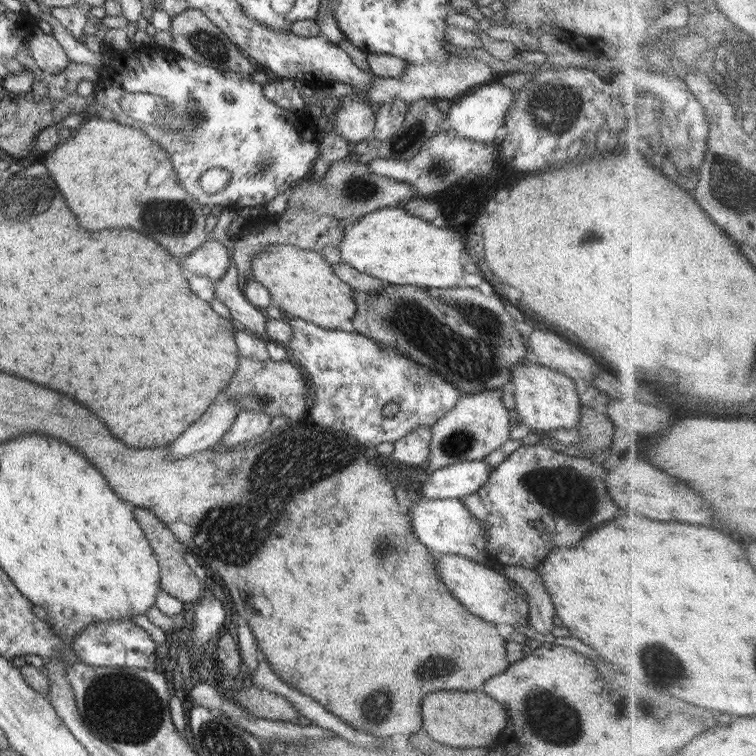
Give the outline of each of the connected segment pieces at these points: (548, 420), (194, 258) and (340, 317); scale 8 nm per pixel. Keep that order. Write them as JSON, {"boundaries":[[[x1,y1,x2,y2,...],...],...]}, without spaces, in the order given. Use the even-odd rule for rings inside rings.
{"boundaries":[[[526,360,511,366,511,381,518,420,530,430,545,436,550,431,569,429,579,423,583,408,579,399,580,385,569,376]],[[214,240,203,242,192,254,182,258,182,268,186,268,188,275,205,276,214,281,222,278,231,264,227,248]],[[271,244,252,258,250,278,268,289,271,300,285,316,307,320,327,329,341,329,355,315,351,286,334,274,333,266,319,252,287,244]]]}

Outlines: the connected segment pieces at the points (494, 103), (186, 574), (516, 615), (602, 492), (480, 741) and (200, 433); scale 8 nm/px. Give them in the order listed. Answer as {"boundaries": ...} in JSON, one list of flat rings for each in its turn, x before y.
{"boundaries":[[[500,82,486,83,474,88,469,94,445,104,446,128,474,142,495,142,504,132,504,118,507,118,507,112,516,100,515,91,518,90,512,90]],[[135,507,133,509,134,518,140,523,153,553,159,562,160,567,160,586,161,590,175,596,182,603,197,602,203,595,203,582,200,582,198,576,190,569,190,566,184,561,184,554,188,548,183,542,180,542,174,533,150,510]],[[436,554,435,569,441,582,471,614,494,626,498,624,529,626,529,605,526,599,512,589,512,585,506,581,506,576,497,567,490,569,489,566,460,555]],[[546,439,542,443,522,444,490,471,487,481,476,492,463,496,461,501,481,522,485,532,485,549,496,565,534,569,549,552,580,542,590,530,622,512,606,490,604,478,608,465,594,463,588,455,577,457,557,452]],[[432,692,422,700,423,728,440,744,456,748,486,748,508,724,507,712,484,692]],[[218,400,210,404,206,414,194,422,176,442,170,446,170,458,178,460,194,452,202,452,216,447,221,436,232,426,241,408,236,401]]]}

